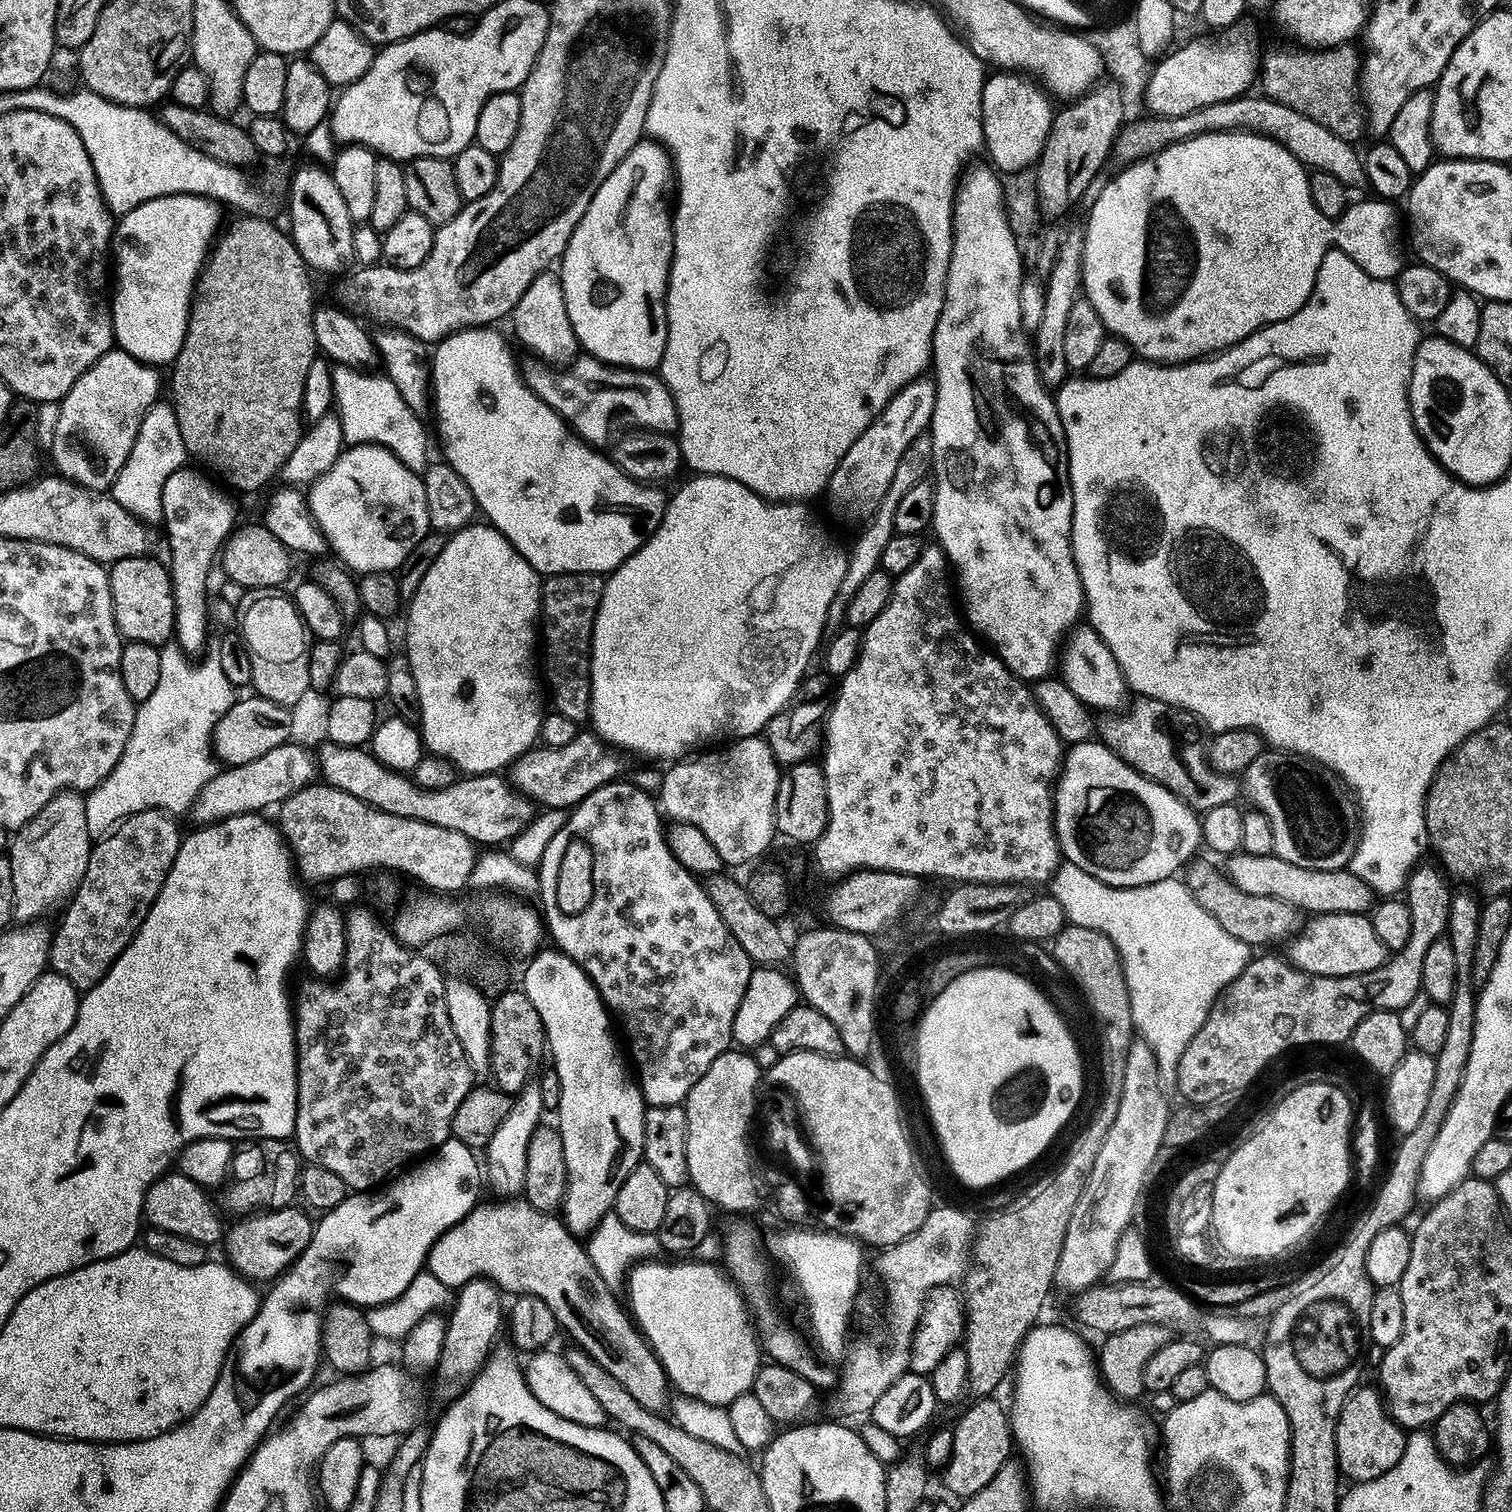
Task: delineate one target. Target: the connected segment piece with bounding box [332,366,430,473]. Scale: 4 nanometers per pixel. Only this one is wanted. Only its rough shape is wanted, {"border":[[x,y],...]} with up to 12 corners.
{"border":[[337,367],[345,445],[379,444],[430,464],[425,421],[384,374]]}

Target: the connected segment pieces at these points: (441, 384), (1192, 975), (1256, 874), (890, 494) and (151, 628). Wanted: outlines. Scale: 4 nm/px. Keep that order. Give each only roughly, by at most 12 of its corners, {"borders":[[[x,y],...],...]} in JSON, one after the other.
{"borders":[[[496,328],[431,353],[443,459],[541,577],[610,574],[666,496],[528,387]],[[1061,862],[1069,925],[1117,948],[1171,1077],[1250,963],[1180,878],[1115,888]],[[1233,853],[1224,872],[1248,894],[1309,915],[1365,913],[1374,893],[1349,869],[1308,870]],[[914,438],[885,497],[848,552],[839,590],[852,597],[881,567],[894,512],[929,475],[934,446]],[[124,557],[108,581],[125,641],[164,646],[176,627],[172,573]]]}

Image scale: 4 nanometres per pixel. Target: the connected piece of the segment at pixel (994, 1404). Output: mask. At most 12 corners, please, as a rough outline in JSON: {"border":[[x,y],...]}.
{"border":[[976,1398],[952,1428],[944,1484],[978,1494],[1014,1452],[1010,1416]]}

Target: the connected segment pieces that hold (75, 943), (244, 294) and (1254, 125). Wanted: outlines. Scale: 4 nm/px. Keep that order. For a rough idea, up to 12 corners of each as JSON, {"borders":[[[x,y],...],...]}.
{"borders":[[[162,809],[93,843],[51,971],[93,988],[158,898],[182,831]],[[234,221],[200,274],[170,403],[229,489],[281,475],[318,355],[313,273]],[[1268,97],[1127,123],[1113,155],[1135,163],[1206,133],[1278,141],[1305,169],[1367,185],[1349,141]]]}

